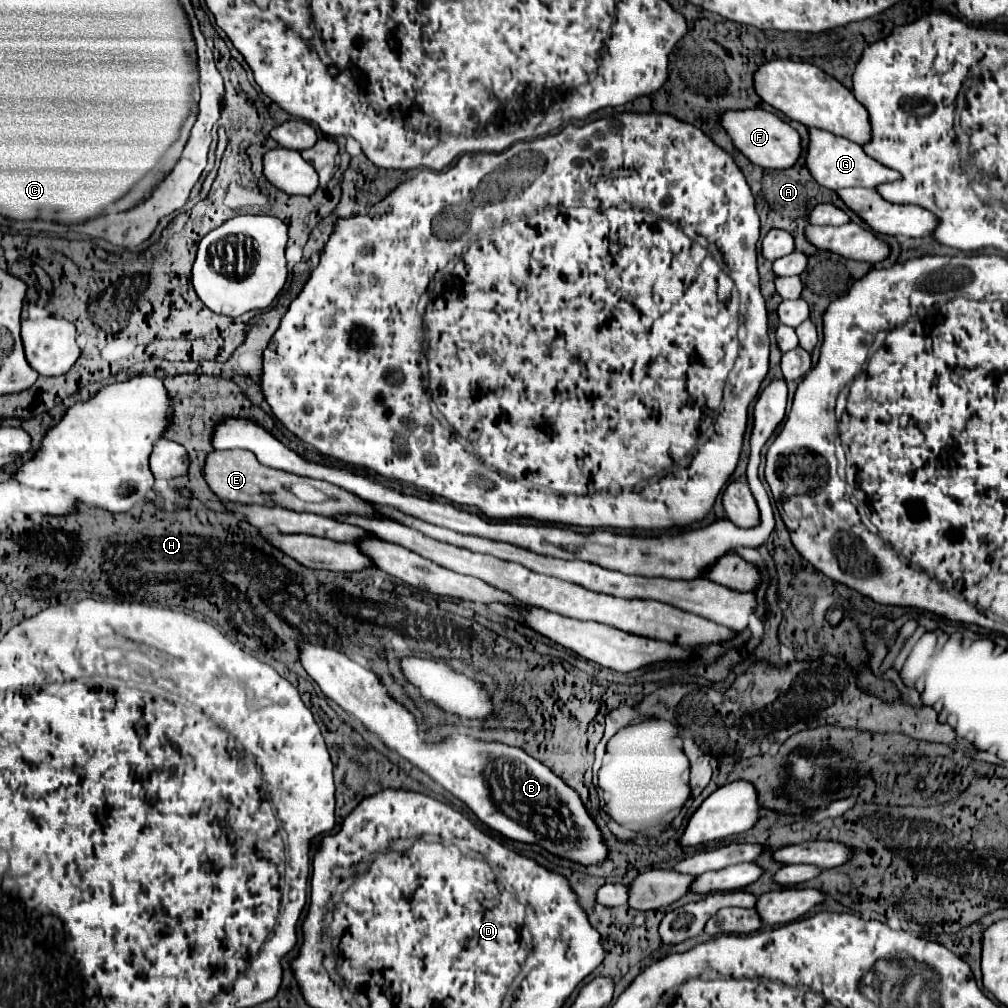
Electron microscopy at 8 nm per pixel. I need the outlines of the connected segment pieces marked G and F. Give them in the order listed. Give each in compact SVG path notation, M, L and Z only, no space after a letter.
M809 129L811 143L809 143L809 153L807 153L807 167L815 181L831 191L839 191L845 187L879 187L883 183L893 183L899 181L901 173L895 169L889 169L881 163L877 163L873 157L869 157L861 145L851 143L849 139L837 137L833 133L821 131L821 129Z
M763 109L731 111L723 115L723 127L733 139L733 145L755 165L763 169L791 169L801 157L801 135L787 121Z

